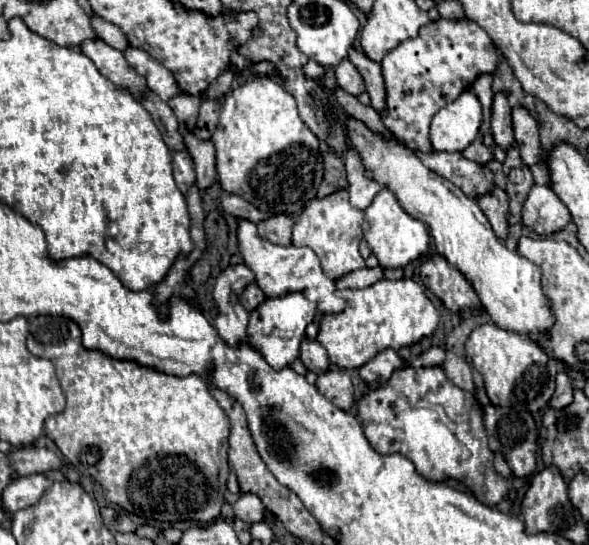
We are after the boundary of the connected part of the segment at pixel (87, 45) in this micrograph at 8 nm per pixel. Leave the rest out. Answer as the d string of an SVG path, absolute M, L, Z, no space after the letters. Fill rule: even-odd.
M90 38L90 42L82 42L82 46L78 46L78 50L82 54L86 54L98 66L98 70L106 78L110 78L116 86L122 86L122 88L130 90L136 98L140 98L142 90L146 88L146 80L128 66L128 62L120 50L108 46L102 38Z

